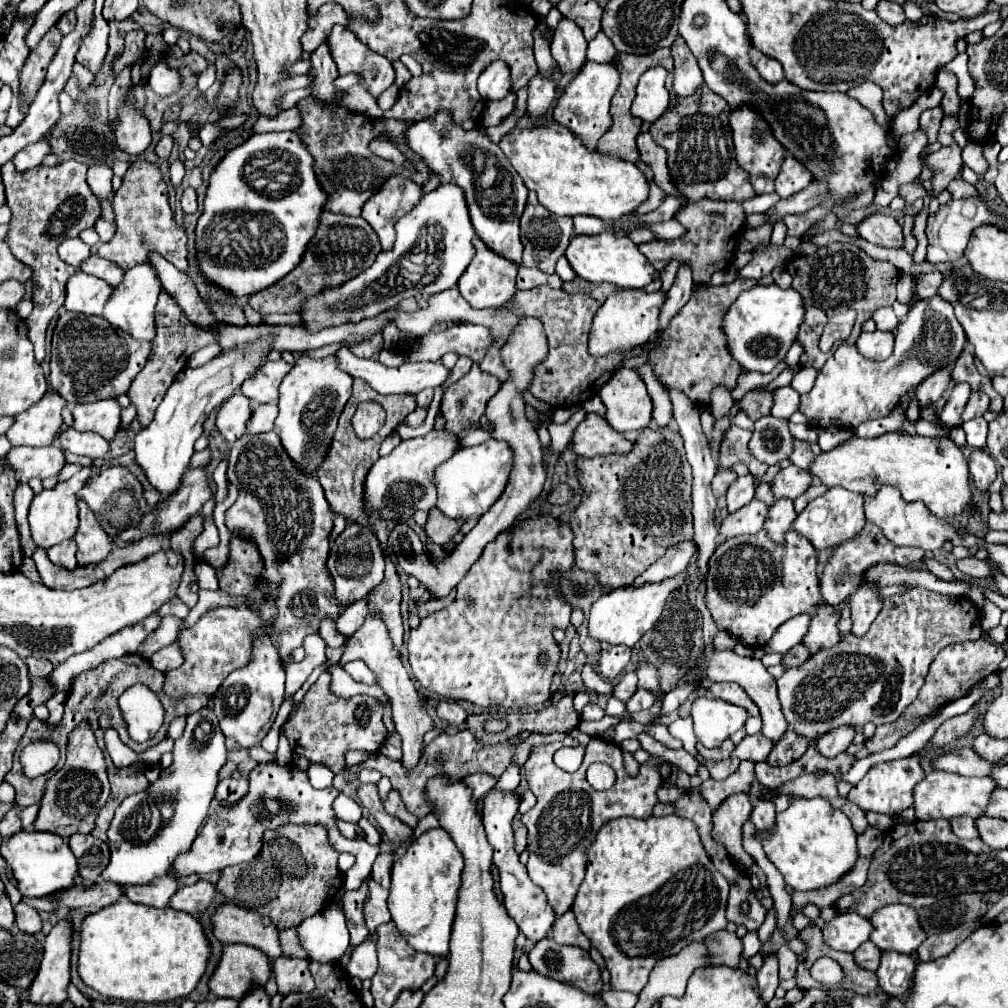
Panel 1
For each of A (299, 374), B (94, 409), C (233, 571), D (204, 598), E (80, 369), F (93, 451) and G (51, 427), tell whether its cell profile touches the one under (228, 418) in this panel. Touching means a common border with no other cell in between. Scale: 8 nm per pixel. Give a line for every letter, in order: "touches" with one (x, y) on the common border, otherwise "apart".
A: apart
B: apart
C: apart
D: apart
E: apart
F: apart
G: apart

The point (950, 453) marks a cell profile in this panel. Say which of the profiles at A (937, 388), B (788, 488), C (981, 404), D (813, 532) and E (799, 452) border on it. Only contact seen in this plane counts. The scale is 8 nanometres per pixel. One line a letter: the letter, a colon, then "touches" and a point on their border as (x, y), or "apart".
A: apart
B: touches (810, 476)
C: apart
D: touches (847, 489)
E: touches (813, 459)

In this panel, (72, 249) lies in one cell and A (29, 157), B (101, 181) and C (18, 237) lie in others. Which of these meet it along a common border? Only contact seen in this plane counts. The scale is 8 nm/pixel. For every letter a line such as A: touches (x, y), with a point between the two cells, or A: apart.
A: apart
B: apart
C: touches (59, 254)

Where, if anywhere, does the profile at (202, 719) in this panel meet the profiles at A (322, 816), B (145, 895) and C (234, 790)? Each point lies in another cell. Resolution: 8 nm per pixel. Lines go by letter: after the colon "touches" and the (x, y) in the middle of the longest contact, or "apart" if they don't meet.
A: touches (189, 846)
B: touches (147, 882)
C: touches (216, 788)

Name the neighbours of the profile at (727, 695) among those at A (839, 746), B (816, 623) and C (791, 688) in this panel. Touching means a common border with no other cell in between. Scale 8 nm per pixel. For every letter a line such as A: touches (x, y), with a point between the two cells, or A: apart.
A: apart
B: apart
C: apart

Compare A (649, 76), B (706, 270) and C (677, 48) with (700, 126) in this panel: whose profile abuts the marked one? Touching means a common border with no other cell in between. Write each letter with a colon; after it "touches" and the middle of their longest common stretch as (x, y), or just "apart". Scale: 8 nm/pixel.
A: touches (661, 114)
B: touches (712, 199)
C: touches (692, 93)

